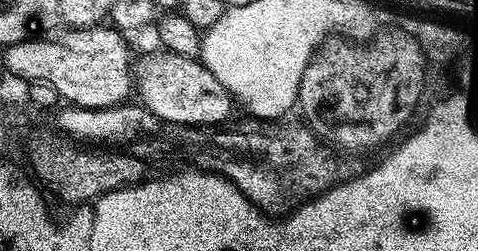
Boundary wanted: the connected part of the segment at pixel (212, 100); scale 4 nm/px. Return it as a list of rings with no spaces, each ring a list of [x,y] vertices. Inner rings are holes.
[[[166,50],[149,52],[146,56],[135,60],[135,92],[138,92],[140,103],[151,114],[158,117],[166,125],[188,124],[202,126],[220,125],[229,114],[231,98],[219,81],[212,76],[200,59],[191,56],[180,56]]]

